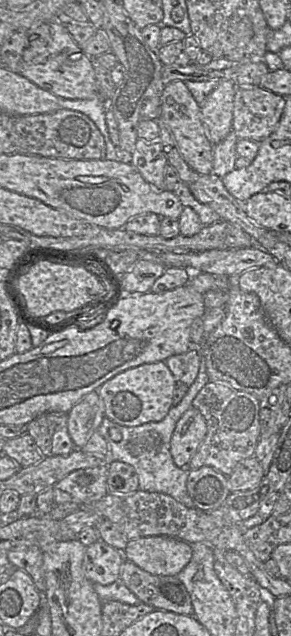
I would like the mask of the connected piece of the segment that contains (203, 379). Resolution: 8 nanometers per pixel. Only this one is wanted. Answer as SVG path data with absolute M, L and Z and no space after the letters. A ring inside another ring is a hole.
M201 356L199 372L196 380L188 387L180 403L173 405L168 414L159 422L149 422L135 427L121 426L104 417L97 432L106 440L109 446L109 459L118 460L134 467L138 478L140 490L167 494L188 508L194 508L194 503L188 494L186 481L189 471L179 468L173 461L170 453L170 441L178 420L190 408L198 392L210 381L205 361ZM110 428L116 429L121 435L119 441L109 436Z

